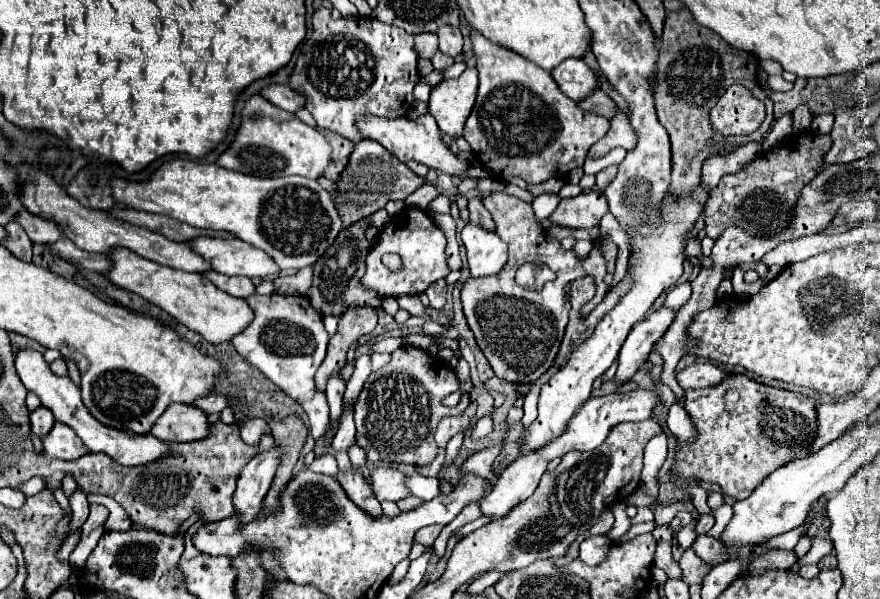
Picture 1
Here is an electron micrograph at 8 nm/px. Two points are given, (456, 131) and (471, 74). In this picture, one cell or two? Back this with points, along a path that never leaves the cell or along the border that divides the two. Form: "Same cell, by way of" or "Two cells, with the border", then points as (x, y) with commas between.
Same cell, by way of (462, 103)

